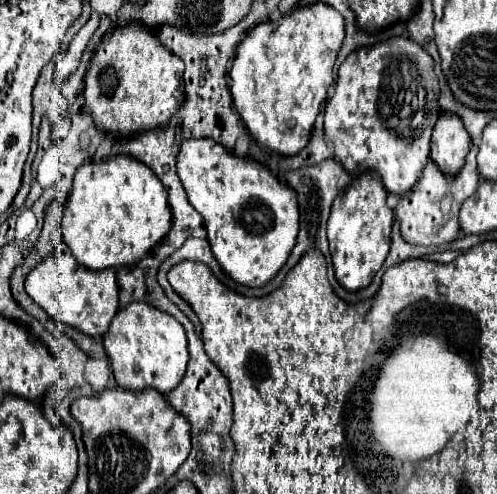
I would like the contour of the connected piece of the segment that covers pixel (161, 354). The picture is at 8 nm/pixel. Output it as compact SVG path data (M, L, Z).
M134 302L118 310L110 330L104 334L104 348L118 386L126 390L154 388L160 394L168 394L182 380L188 362L188 342L182 324L166 312L146 306L146 302Z

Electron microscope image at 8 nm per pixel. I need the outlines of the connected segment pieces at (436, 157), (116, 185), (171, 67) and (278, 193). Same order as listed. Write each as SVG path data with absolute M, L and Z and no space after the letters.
M442 112L432 134L432 160L446 176L456 176L464 166L470 150L470 136L462 118L452 112Z
M126 154L100 162L84 162L74 176L74 186L64 206L63 240L78 264L90 270L130 266L164 240L172 224L168 194L156 174Z
M128 22L114 28L90 60L84 78L84 108L108 134L132 134L162 128L184 102L184 62L158 40L152 28Z
M190 138L182 142L176 168L190 204L204 218L208 242L226 274L244 286L264 286L274 278L288 260L298 236L298 202L294 198L294 190L290 190L288 184L282 184L264 164L240 158L210 138Z

